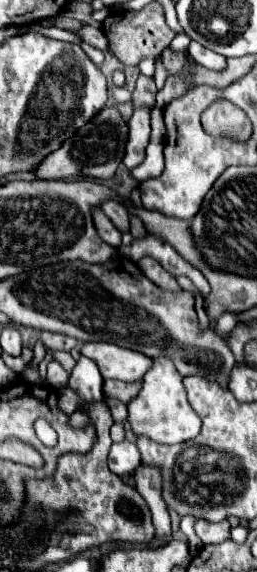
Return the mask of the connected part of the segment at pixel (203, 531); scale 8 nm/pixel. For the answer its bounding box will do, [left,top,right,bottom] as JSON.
[195,519,231,545]

